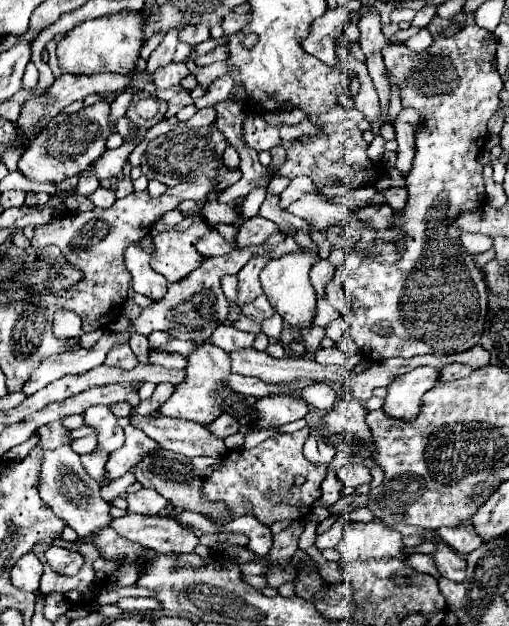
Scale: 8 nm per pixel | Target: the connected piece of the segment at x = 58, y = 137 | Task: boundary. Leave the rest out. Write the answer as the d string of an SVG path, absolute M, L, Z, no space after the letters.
M98 102L94 106L86 106L76 114L54 116L44 126L44 130L30 142L30 146L18 162L18 170L34 182L62 182L68 176L84 172L106 150L106 138L110 136L108 114L108 102Z

